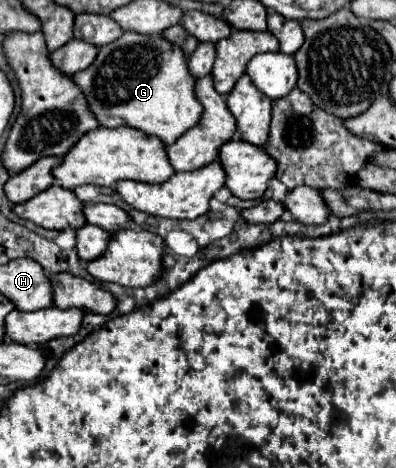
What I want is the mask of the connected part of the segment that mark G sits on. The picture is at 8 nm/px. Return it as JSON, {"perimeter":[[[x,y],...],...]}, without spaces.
{"perimeter":[[[124,32],[116,42],[100,48],[92,66],[76,72],[72,78],[84,90],[90,108],[102,126],[132,126],[146,134],[158,136],[164,144],[176,142],[184,130],[192,128],[192,124],[200,120],[200,112],[204,110],[200,108],[196,96],[192,96],[192,84],[196,84],[196,78],[188,72],[188,58],[180,48],[176,48],[176,44],[168,44],[162,34],[148,36],[138,32]]]}

